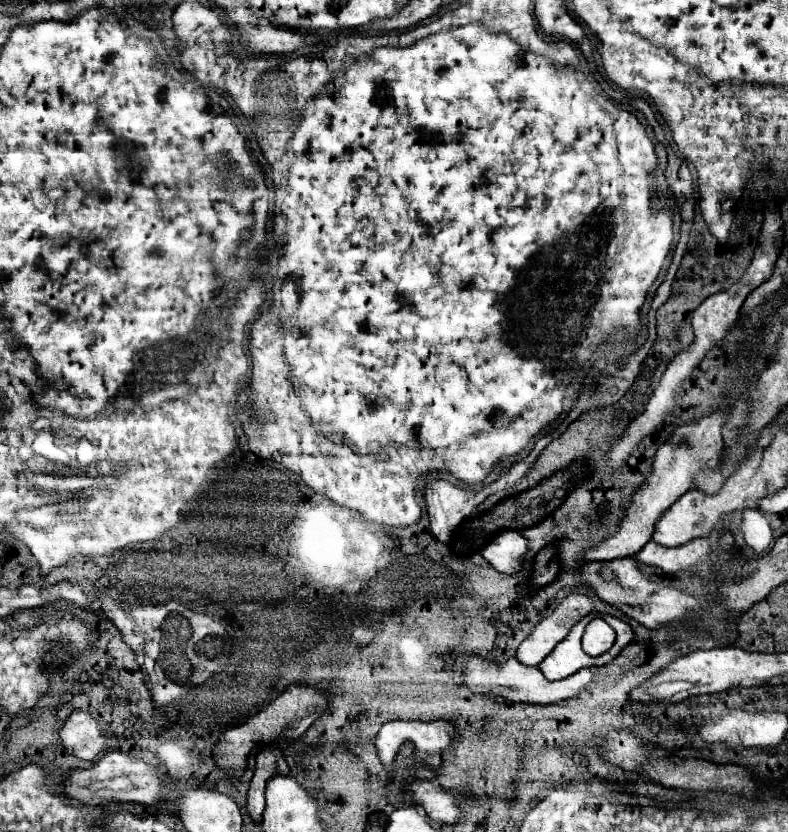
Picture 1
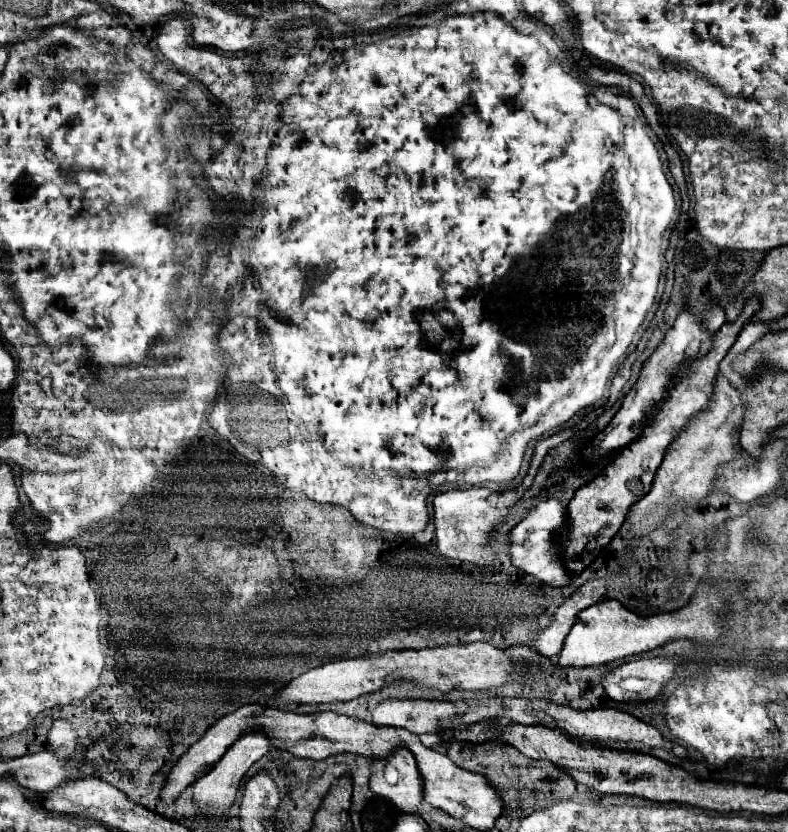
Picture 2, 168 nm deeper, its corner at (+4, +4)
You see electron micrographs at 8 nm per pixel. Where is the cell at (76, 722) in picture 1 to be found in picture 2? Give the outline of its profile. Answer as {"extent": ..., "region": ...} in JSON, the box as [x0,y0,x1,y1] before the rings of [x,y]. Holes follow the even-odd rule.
{"extent":[47,720,77,758],"region":[[[53,720],[47,740],[53,746],[55,754],[63,756],[63,758],[69,758],[77,748],[77,732],[75,732],[73,724],[67,720]]]}

